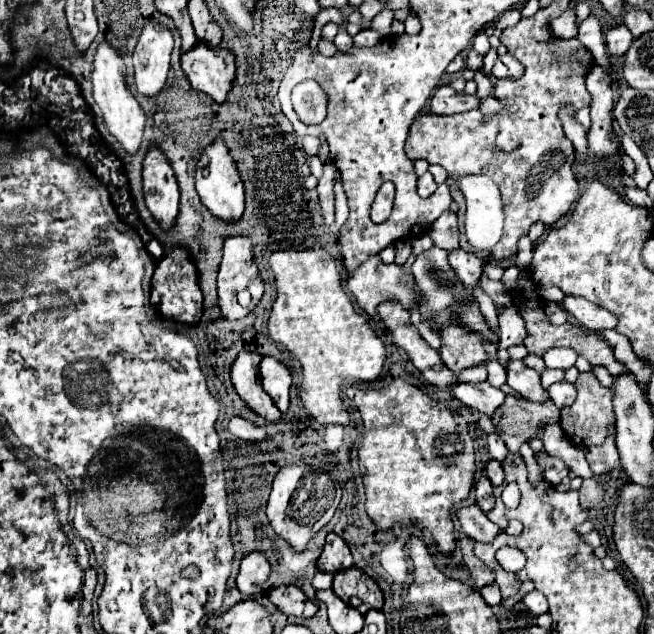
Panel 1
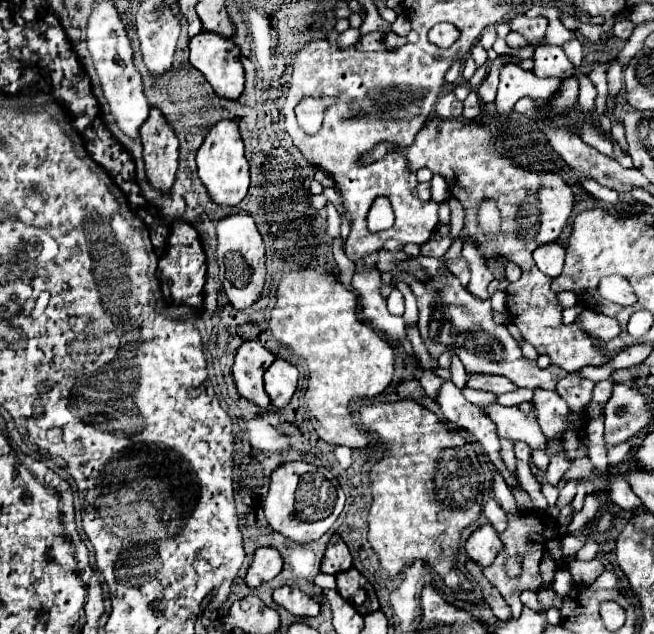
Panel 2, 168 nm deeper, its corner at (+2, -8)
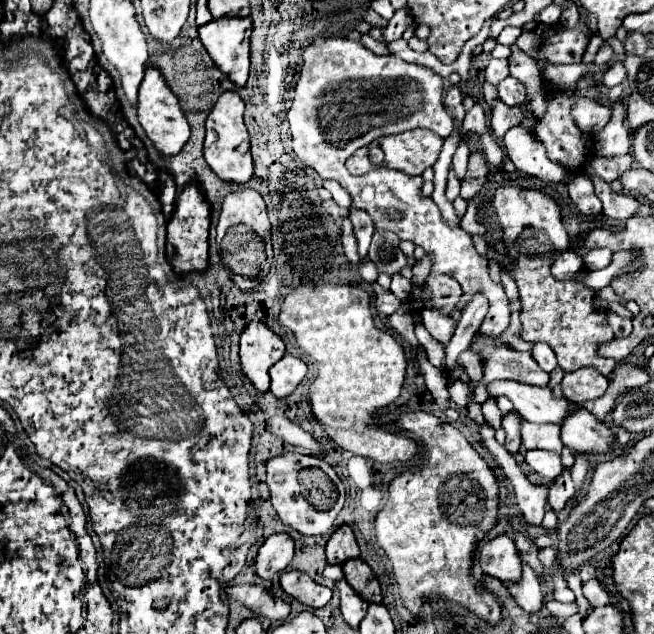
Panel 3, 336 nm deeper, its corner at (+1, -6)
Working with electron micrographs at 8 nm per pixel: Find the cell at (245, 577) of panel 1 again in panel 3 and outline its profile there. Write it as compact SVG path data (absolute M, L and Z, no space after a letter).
M272 534L260 546L256 556L256 574L262 580L270 580L274 574L286 570L294 556L294 542L288 534Z

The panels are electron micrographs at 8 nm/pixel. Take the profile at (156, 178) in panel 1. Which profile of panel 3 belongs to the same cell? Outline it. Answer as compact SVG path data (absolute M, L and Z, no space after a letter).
M152 66L146 68L146 76L144 76L142 84L140 84L140 92L138 92L138 122L142 124L146 136L152 140L154 148L162 156L176 156L180 152L180 148L190 138L190 126L188 126L188 122L184 118L182 108L178 106L178 98L166 86L162 74L156 68L152 68Z

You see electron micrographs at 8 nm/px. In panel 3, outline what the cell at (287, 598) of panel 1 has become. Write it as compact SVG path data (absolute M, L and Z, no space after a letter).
M284 572L280 576L280 586L288 596L308 608L324 608L324 604L332 598L330 588L316 584L308 574L302 572Z

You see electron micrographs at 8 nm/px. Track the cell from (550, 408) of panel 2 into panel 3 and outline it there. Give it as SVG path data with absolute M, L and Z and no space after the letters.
M578 406L560 426L562 444L574 452L600 454L608 452L612 444L612 430L598 422L586 408Z

